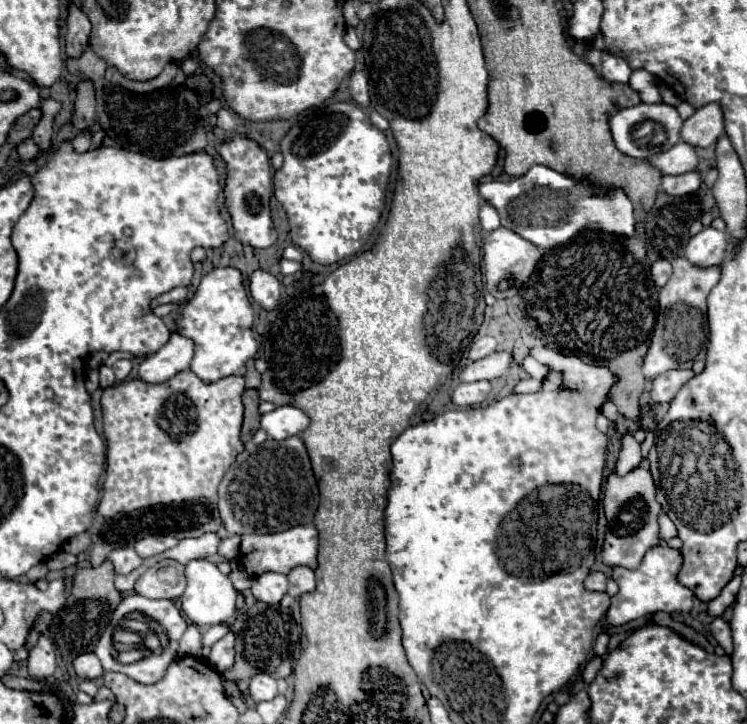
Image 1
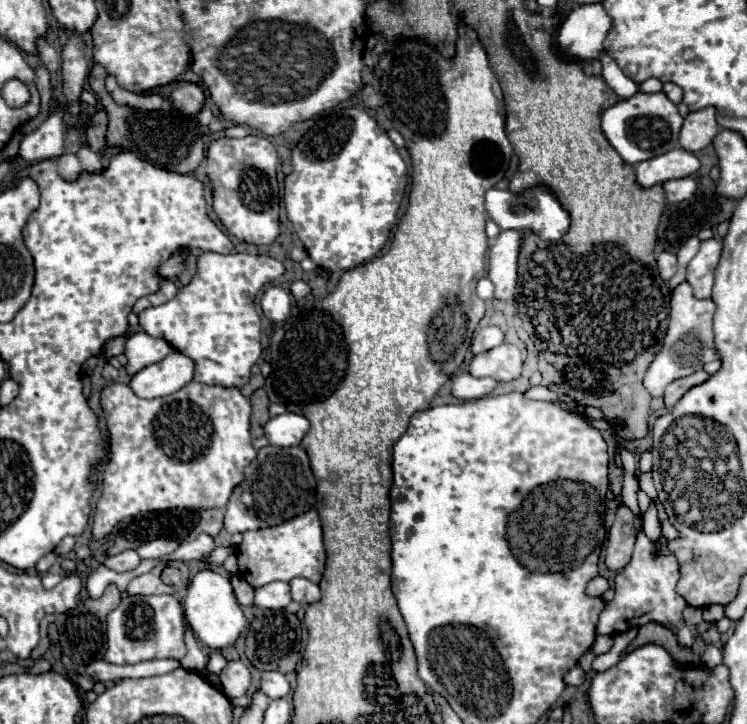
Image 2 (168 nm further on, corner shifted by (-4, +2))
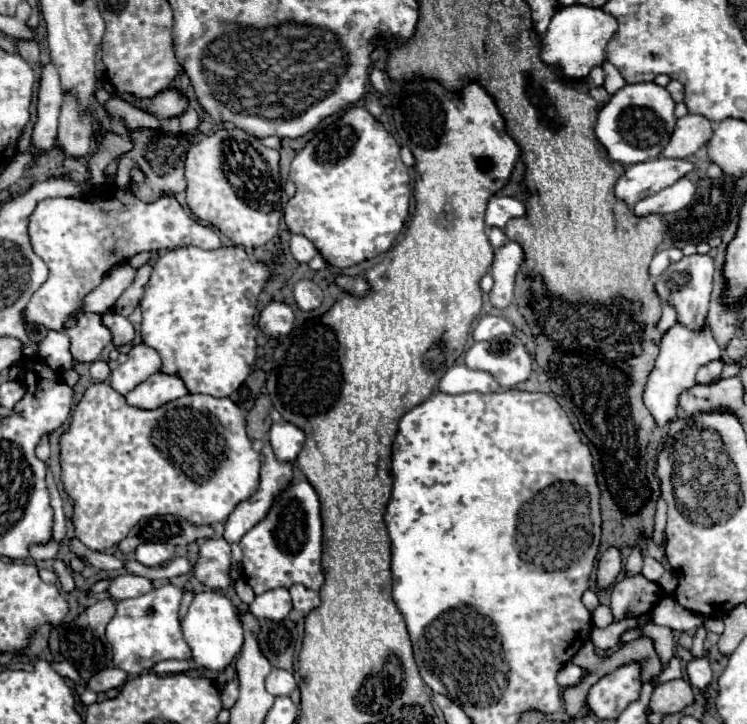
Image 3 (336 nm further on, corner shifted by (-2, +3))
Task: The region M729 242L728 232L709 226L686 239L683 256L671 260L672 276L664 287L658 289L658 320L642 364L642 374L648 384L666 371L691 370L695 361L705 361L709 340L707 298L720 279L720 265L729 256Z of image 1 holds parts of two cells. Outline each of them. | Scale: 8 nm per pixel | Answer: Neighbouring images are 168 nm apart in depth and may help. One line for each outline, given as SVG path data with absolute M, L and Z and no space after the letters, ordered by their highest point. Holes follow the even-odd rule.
M709 226L694 237L686 239L682 257L694 267L703 269L717 267L729 256L727 251L729 242L728 232Z
M685 258L671 260L673 268L670 280L659 288L659 315L655 325L652 340L648 352L646 352L642 364L642 374L648 384L656 379L657 376L663 375L666 371L674 369L691 370L695 361L705 361L707 357L707 345L709 340L709 328L707 319L707 298L713 287L718 284L720 279L720 266L703 269L694 267Z

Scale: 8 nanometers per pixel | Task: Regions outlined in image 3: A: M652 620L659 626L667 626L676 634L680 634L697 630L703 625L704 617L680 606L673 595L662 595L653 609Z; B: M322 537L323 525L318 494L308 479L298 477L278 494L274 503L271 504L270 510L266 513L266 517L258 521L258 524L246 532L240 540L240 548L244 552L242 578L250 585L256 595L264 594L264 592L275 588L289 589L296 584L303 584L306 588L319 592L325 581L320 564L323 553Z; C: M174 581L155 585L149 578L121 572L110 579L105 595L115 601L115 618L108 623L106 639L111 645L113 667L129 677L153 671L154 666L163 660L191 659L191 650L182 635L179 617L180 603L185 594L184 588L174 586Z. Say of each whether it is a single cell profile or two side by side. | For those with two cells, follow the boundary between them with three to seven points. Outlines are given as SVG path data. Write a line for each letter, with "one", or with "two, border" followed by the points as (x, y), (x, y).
A: one
B: one
C: two, border (155, 585), (141, 595), (120, 599), (116, 602)

